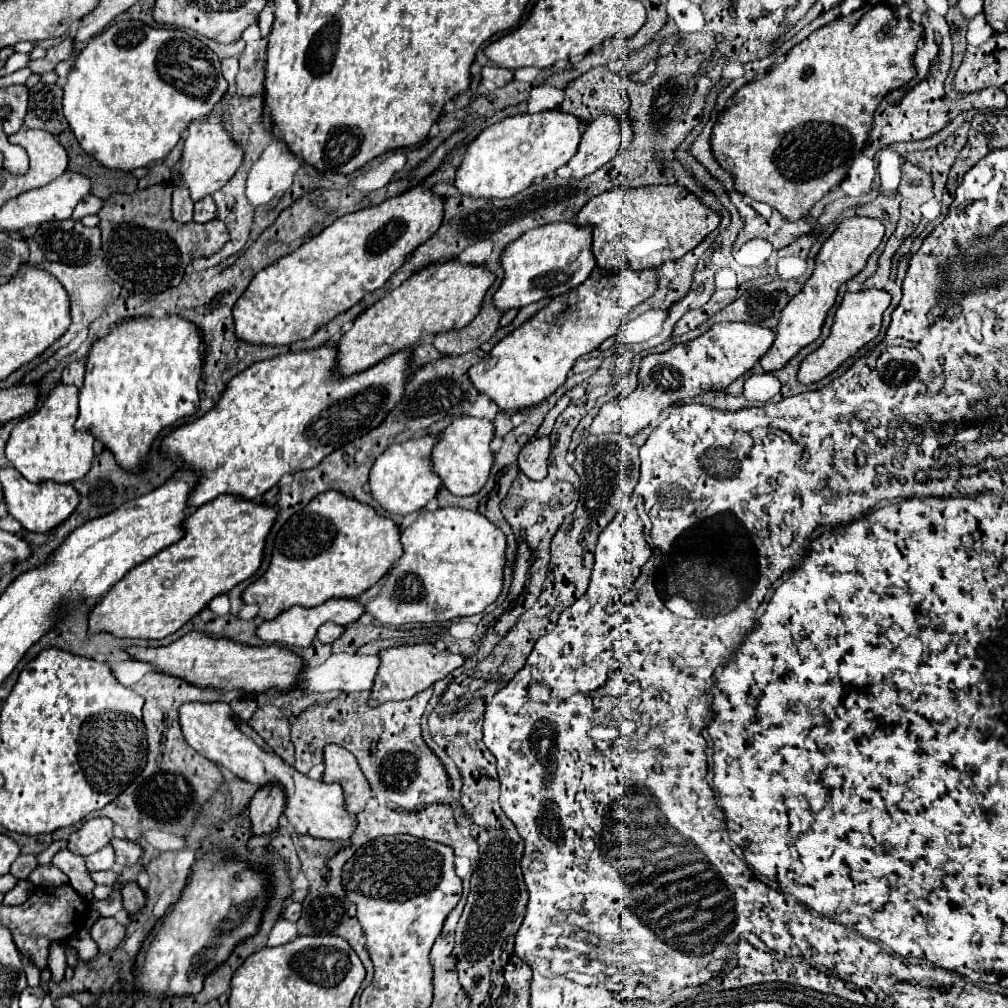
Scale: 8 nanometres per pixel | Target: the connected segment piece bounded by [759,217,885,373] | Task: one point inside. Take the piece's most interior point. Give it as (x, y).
(845, 253)

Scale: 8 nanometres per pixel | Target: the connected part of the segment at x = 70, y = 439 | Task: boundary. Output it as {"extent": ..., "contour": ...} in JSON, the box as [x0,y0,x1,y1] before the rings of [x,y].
{"extent":[5,383,95,483],"contour":[[[59,383],[43,403],[43,407],[19,421],[5,447],[7,461],[31,483],[73,483],[83,479],[93,461],[95,439],[91,433],[75,431],[73,423],[79,415],[79,389]]]}

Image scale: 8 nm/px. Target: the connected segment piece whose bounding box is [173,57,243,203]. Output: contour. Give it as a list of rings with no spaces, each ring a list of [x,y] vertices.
[[[227,57],[227,59],[221,59],[221,69],[229,81],[229,95],[225,95],[225,101],[221,101],[221,105],[217,105],[217,109],[209,115],[207,121],[203,123],[193,123],[189,125],[189,133],[187,133],[187,139],[185,139],[185,147],[183,147],[183,155],[181,155],[181,161],[179,161],[179,171],[177,171],[177,177],[173,179],[177,185],[183,185],[193,203],[201,201],[203,197],[215,193],[217,189],[221,189],[233,175],[235,171],[239,169],[241,161],[243,161],[243,151],[241,147],[237,147],[229,133],[225,131],[225,127],[221,125],[219,121],[219,115],[221,115],[221,109],[225,109],[229,97],[235,93],[235,75],[237,75],[237,59],[239,57]]]

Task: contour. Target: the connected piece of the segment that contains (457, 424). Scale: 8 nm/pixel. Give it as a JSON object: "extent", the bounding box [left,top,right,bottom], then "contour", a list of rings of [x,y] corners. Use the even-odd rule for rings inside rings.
{"extent":[433,417,495,497],"contour":[[[457,417],[441,435],[441,441],[433,449],[433,471],[441,477],[447,491],[459,497],[469,497],[479,493],[495,465],[495,453],[491,451],[491,441],[495,437],[495,427],[487,419],[477,417]]]}

